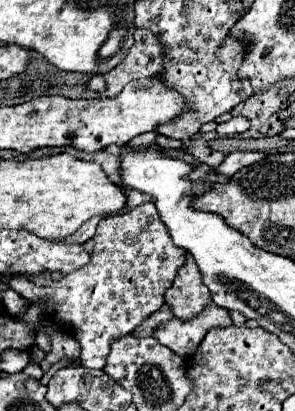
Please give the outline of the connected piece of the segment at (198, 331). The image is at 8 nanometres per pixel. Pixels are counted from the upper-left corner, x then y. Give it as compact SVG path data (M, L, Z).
M214 302L210 304L210 308L206 308L204 312L200 312L194 320L182 322L178 318L174 318L170 324L162 324L154 336L160 338L160 342L170 348L172 352L176 352L182 358L190 358L194 356L194 352L198 350L202 338L206 336L206 332L210 328L216 326L230 326L230 314L224 308L218 308Z

